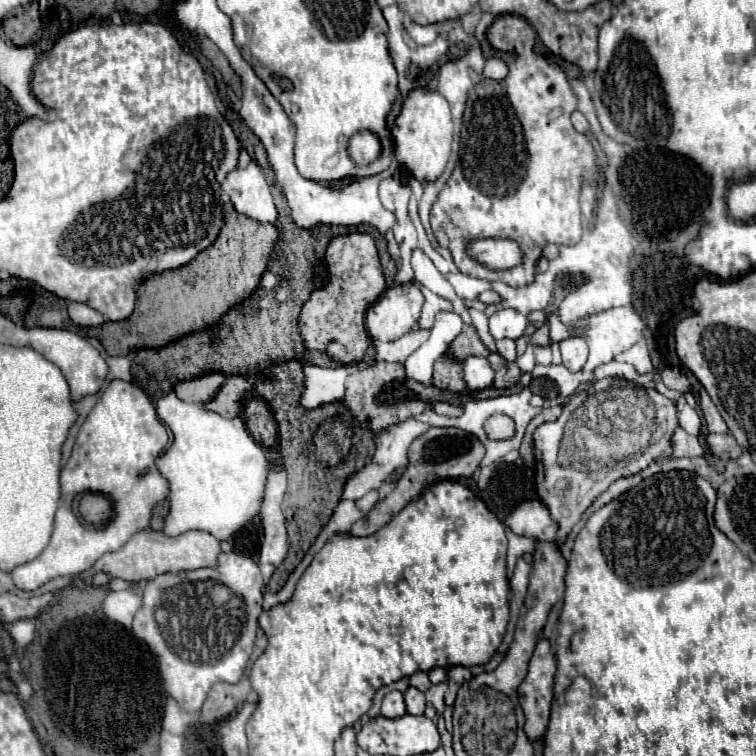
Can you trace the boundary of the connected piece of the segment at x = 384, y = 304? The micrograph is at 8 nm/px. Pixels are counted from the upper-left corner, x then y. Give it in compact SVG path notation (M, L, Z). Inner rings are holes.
M405 283L403 291L385 291L367 311L367 331L373 341L395 341L417 325L423 293L415 283Z

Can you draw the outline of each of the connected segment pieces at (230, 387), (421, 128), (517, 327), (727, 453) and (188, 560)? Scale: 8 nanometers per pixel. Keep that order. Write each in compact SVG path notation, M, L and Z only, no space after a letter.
M231 375L223 383L223 387L217 391L217 395L203 405L207 411L215 411L223 415L225 419L233 419L241 413L241 397L251 389L251 383L245 377Z
M423 87L409 91L403 101L401 113L395 119L391 135L395 143L395 157L399 159L399 163L405 165L417 179L435 181L447 165L453 139L453 123L447 99L439 95L439 91L429 91Z
M513 309L495 311L489 317L489 331L491 331L495 341L505 339L505 337L519 339L523 335L525 327L527 327L527 317L523 317L521 313L513 311Z
M731 433L709 435L707 443L711 447L711 453L719 459L739 459L739 455L743 455L743 449L735 443L735 437Z
M143 529L135 533L119 551L103 555L91 569L93 571L103 571L111 577L119 577L125 581L145 581L153 579L155 575L161 573L177 573L177 571L187 571L187 569L201 569L201 567L215 567L217 555L221 553L219 541L203 531L187 531L179 537L165 537L161 531L151 531Z

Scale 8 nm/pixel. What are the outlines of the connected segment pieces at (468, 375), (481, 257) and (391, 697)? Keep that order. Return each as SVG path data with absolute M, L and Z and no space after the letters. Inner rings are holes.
M473 355L473 357L465 359L465 363L463 363L463 377L465 377L465 383L469 389L479 391L479 389L493 387L495 371L487 357Z
M481 239L469 247L469 253L489 269L509 269L521 263L521 249L511 239Z
M391 691L385 695L383 699L383 707L381 707L381 713L383 717L389 717L389 719L397 719L399 715L405 715L405 701L403 701L403 693L399 691Z

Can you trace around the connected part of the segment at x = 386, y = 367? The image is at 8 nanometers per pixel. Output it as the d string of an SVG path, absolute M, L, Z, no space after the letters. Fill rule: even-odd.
M377 361L369 367L363 367L361 371L353 373L347 377L347 391L345 391L345 405L351 409L351 413L359 419L359 423L363 427L367 427L373 433L379 433L381 429L405 421L409 417L415 417L419 413L423 413L429 403L421 401L421 399L403 399L403 403L379 403L379 395L383 393L383 387L387 387L387 383L391 383L391 379L405 379L405 369L401 363L385 363L385 361Z

